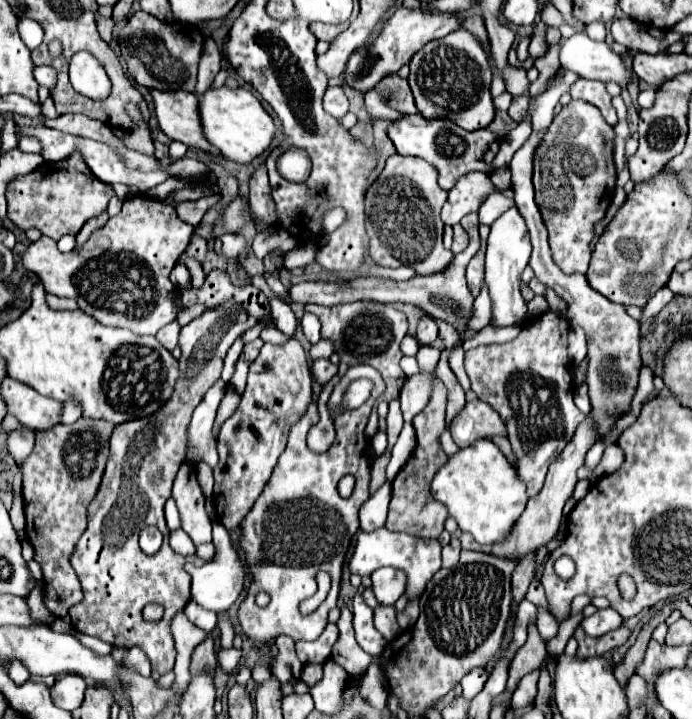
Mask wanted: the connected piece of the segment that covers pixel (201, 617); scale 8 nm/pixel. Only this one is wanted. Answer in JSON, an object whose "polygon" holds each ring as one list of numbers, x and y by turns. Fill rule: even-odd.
{"polygon":[[189,602,185,606,185,614,197,628,201,628,205,632,211,632,215,628,215,624,217,624,217,616,207,612,207,610,203,610,201,606,195,606,195,602]]}

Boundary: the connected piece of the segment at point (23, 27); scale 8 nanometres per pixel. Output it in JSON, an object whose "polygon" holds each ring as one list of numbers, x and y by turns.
{"polygon":[[21,18,19,20,19,34,23,36,23,42,27,44,29,50,35,50,41,44,41,26,39,22,31,20,31,18]]}

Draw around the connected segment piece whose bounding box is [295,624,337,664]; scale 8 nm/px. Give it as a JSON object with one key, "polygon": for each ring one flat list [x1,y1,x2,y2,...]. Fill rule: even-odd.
{"polygon":[[327,624,323,634,319,636,319,642,296,642,295,649,297,656,302,664,311,664,311,662,325,662,331,656,333,642,337,640,337,626]]}

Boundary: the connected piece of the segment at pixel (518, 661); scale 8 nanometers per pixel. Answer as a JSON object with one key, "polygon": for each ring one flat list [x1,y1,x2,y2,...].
{"polygon":[[535,624,531,625,531,632,528,634,527,641,515,654,513,662,511,662,511,668,509,668,509,680,507,680,507,688,505,692,507,694,513,694,513,690,517,688,519,680,537,670,541,666,541,662,545,660,547,656,547,650,545,650,545,644,539,636,538,629]]}

